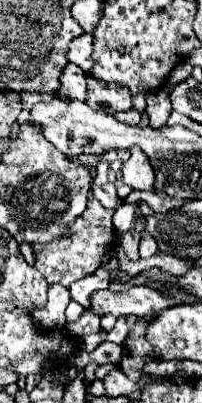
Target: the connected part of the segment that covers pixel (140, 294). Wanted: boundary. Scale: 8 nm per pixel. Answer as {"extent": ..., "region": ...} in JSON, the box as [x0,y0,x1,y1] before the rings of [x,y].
{"extent":[90,286,178,318],"region":[[[132,286],[128,292],[98,290],[90,296],[90,310],[96,316],[112,314],[114,318],[130,314],[146,316],[174,304],[178,304],[176,298],[162,298],[162,294],[150,286]]]}

